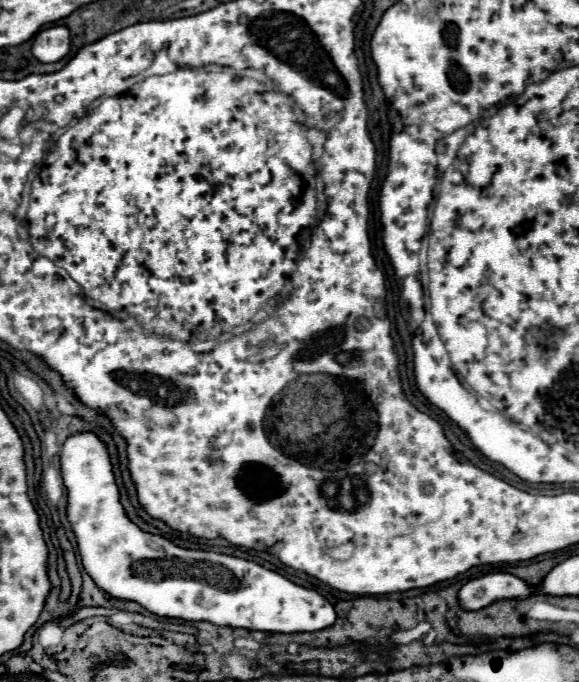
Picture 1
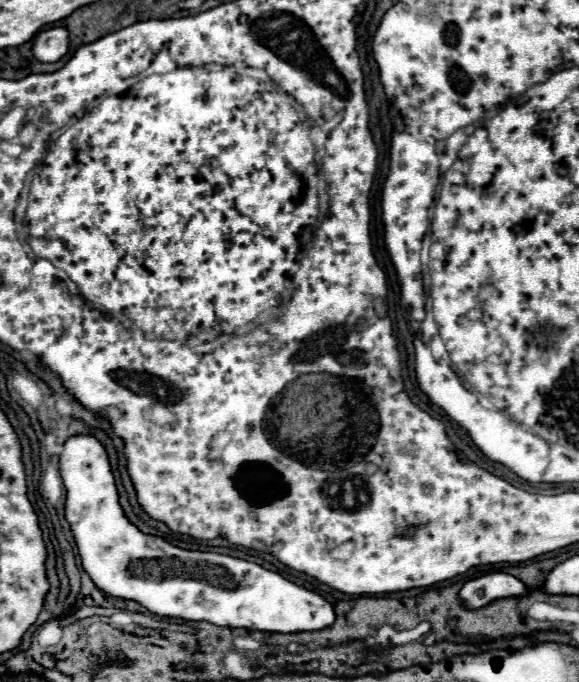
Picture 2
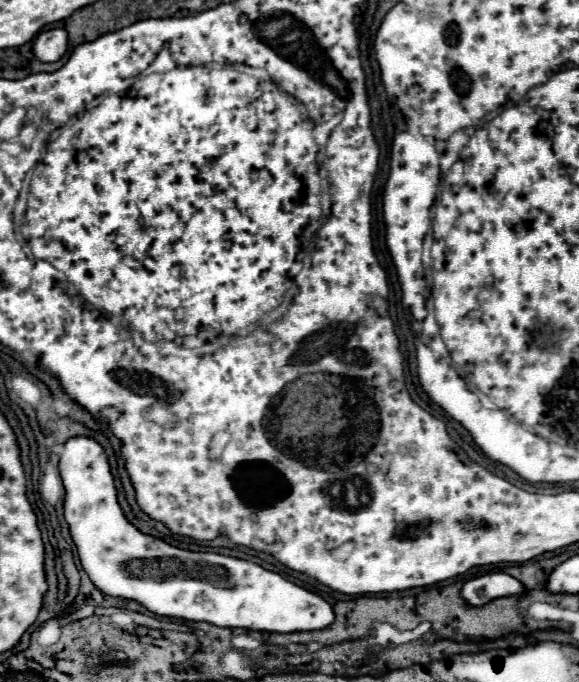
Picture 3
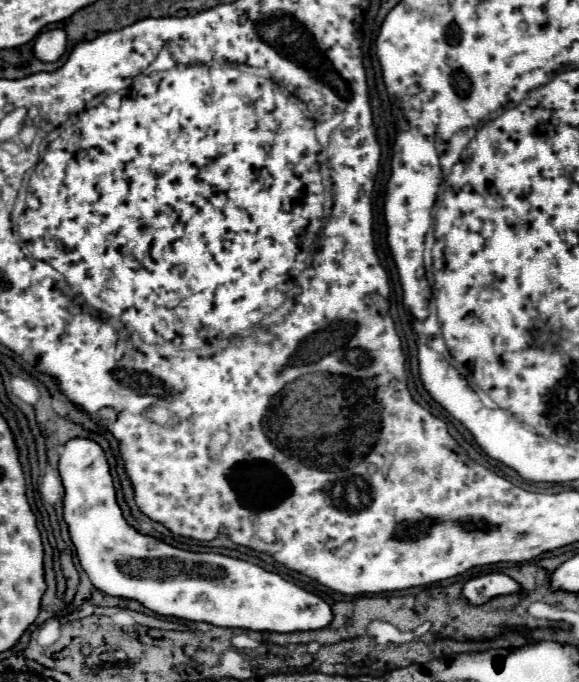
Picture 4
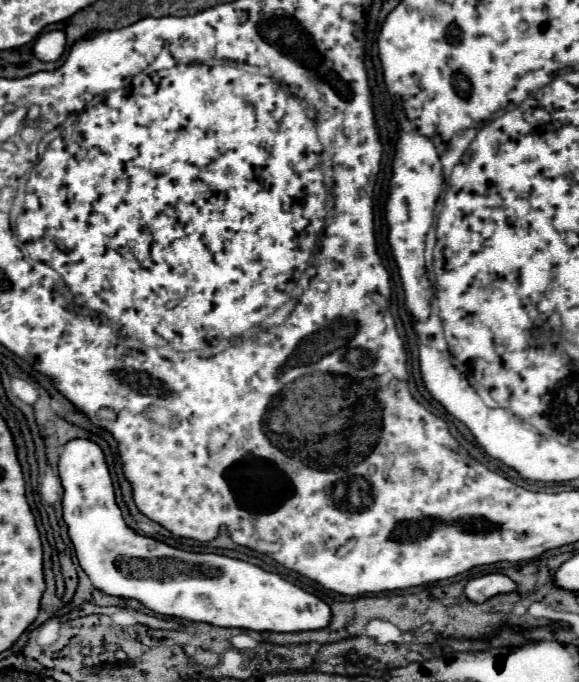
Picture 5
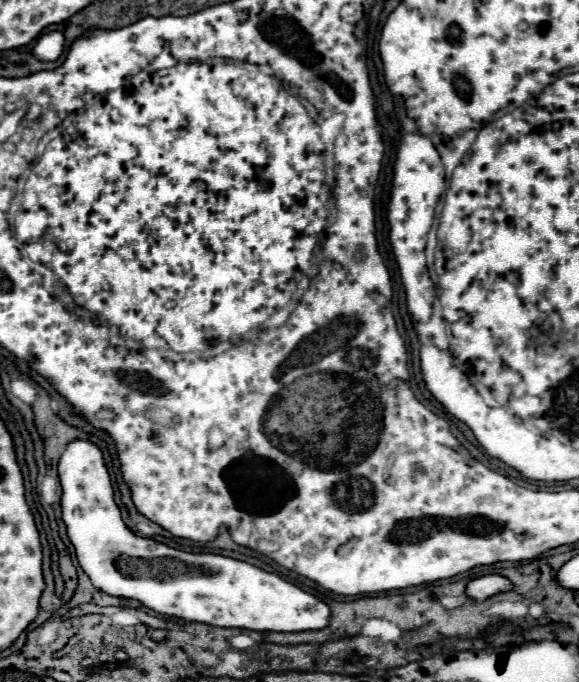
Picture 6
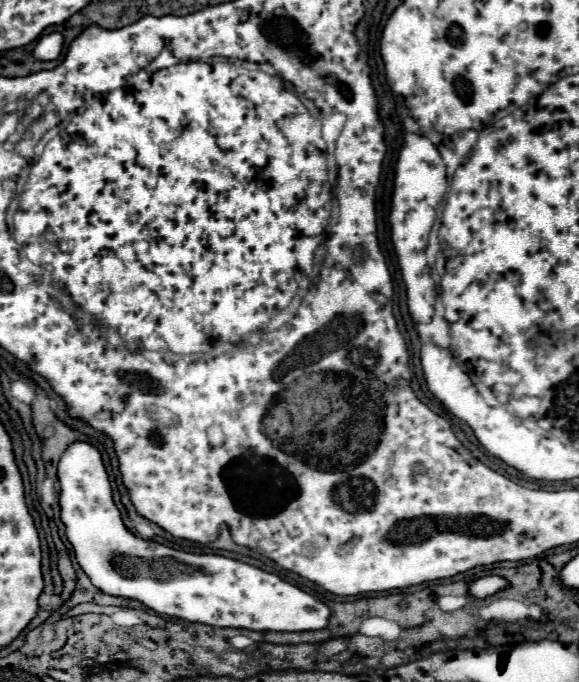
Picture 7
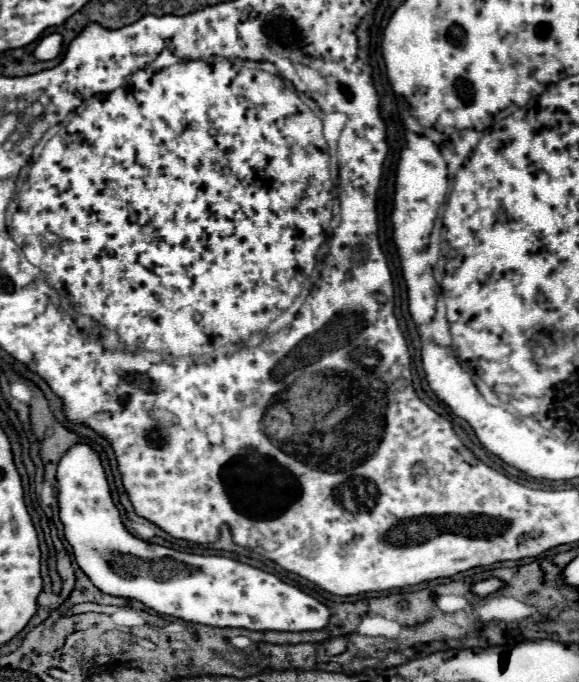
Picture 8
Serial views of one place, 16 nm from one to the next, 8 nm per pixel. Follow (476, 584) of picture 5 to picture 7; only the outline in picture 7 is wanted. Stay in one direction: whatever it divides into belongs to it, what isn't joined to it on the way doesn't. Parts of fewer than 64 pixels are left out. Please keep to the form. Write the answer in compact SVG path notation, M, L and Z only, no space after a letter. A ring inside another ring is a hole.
M484 576L484 578L478 578L474 582L468 584L468 594L476 600L486 600L488 596L494 596L496 592L500 590L506 590L510 588L510 582L502 576Z

